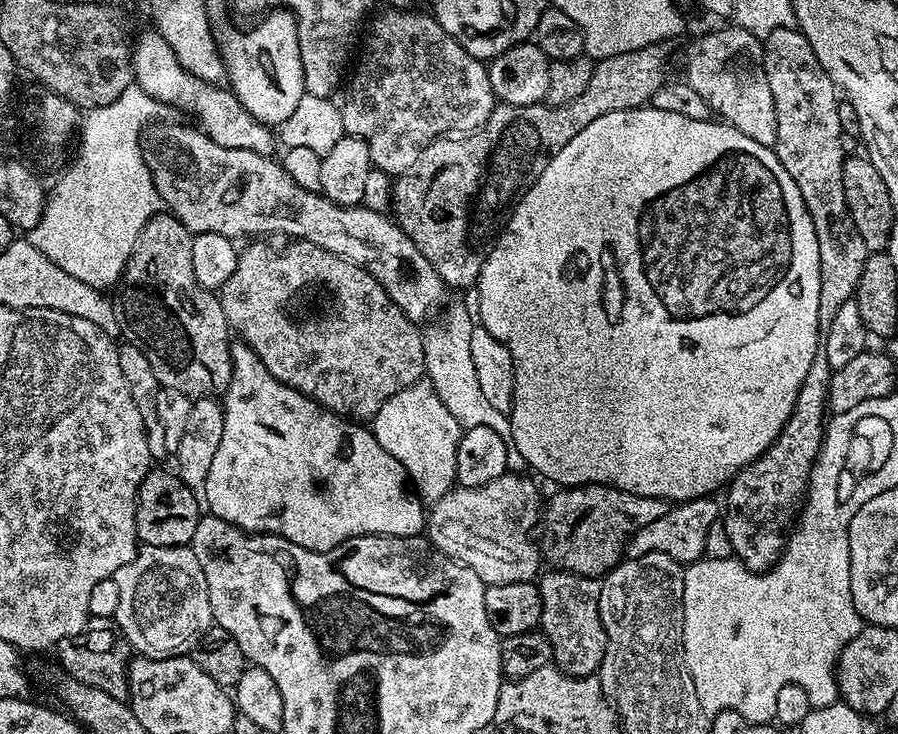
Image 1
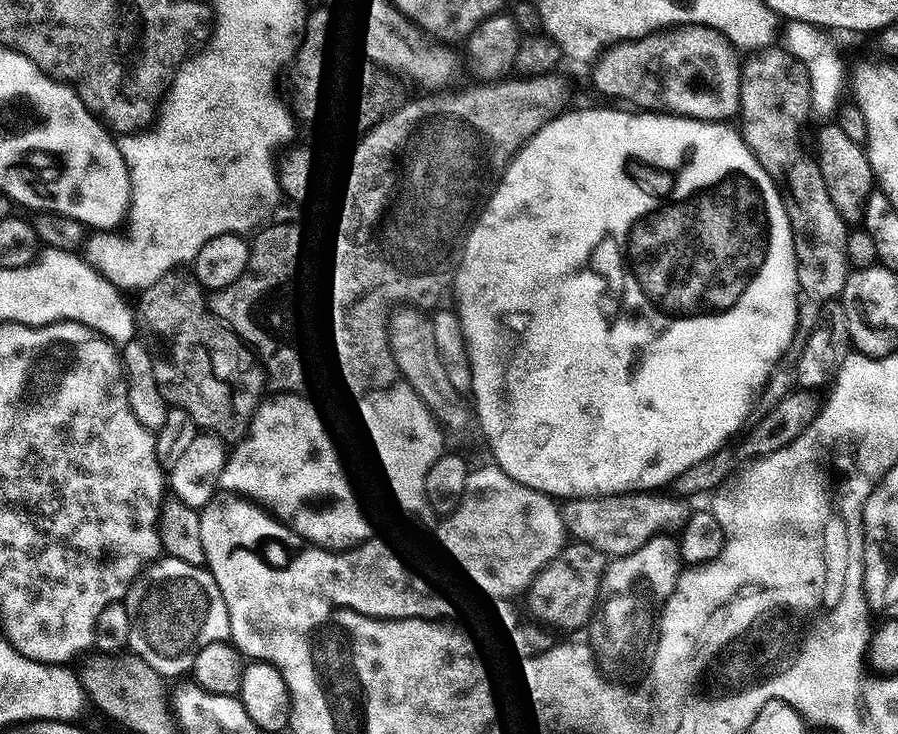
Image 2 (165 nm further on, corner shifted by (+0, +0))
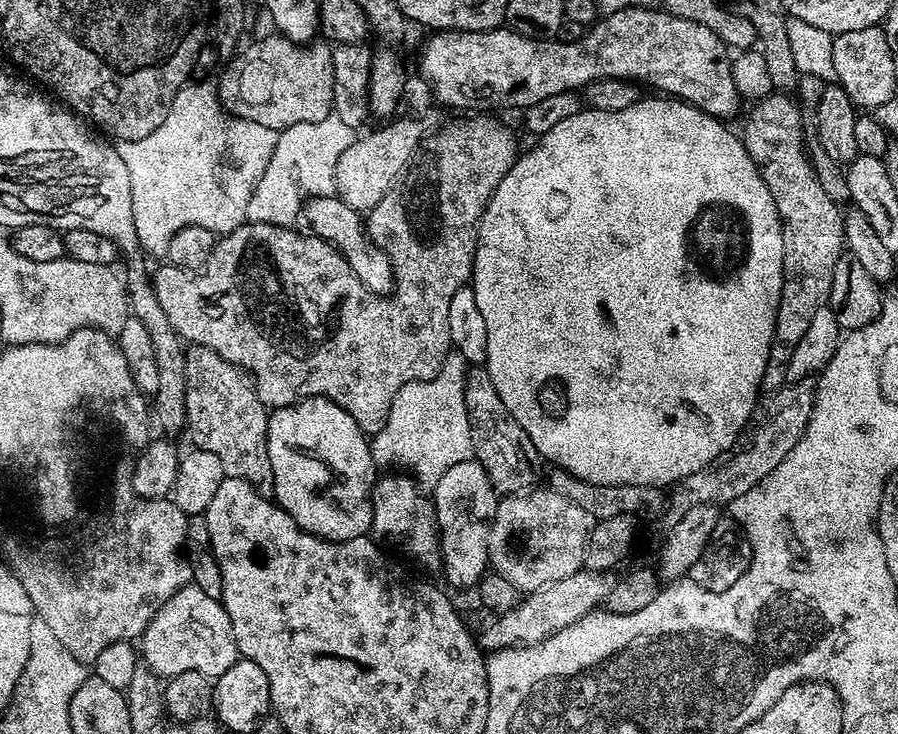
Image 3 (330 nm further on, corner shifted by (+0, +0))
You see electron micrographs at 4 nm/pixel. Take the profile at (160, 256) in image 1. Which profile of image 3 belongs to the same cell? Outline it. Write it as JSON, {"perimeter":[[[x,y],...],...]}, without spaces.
{"perimeter":[[[192,346],[187,349],[186,376],[186,412],[188,414],[187,431],[192,431],[192,444],[202,450],[210,450],[210,454],[222,462],[225,477],[233,476],[239,480],[250,482],[257,492],[272,492],[272,467],[270,466],[270,450],[268,449],[268,417],[269,409],[256,396],[249,377],[236,365],[224,360],[217,352],[209,348]]]}

